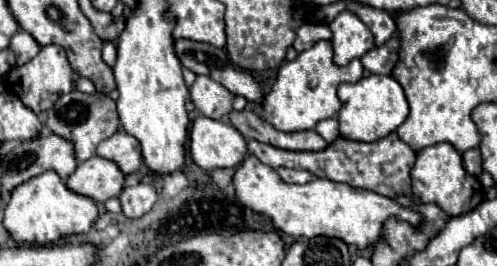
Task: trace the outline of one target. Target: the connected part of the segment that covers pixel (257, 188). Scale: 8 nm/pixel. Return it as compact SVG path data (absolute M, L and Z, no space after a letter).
M249 156L239 164L233 176L233 184L239 204L257 214L269 216L275 230L295 238L331 236L347 244L355 244L359 250L363 250L379 240L379 230L389 216L397 216L399 220L405 220L413 226L421 224L421 216L417 212L403 208L395 200L375 194L371 190L353 188L349 184L339 184L325 178L323 180L317 178L303 186L287 184L279 178L279 174L271 166L265 166L255 156Z

